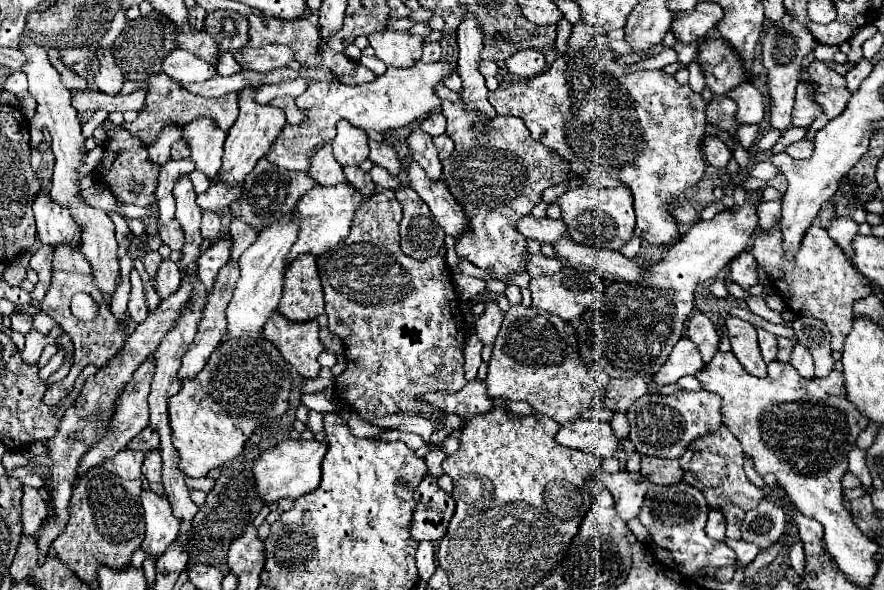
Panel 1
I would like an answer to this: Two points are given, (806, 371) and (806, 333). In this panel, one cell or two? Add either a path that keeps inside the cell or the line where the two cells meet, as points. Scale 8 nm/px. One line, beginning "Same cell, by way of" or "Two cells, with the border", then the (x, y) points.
Two cells, with the border (798, 342), (801, 342), (801, 345), (804, 345), (806, 347), (806, 350), (810, 351), (810, 354), (812, 355), (814, 361), (814, 372), (816, 376)

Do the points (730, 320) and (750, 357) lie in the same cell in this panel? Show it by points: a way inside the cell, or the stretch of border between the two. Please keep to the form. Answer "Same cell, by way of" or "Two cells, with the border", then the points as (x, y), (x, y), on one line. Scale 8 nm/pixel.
Same cell, by way of (753, 352)

